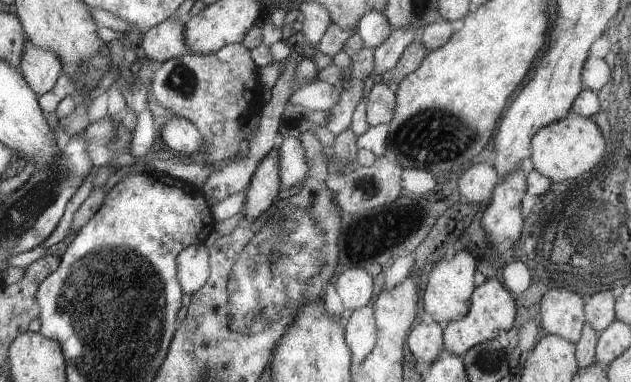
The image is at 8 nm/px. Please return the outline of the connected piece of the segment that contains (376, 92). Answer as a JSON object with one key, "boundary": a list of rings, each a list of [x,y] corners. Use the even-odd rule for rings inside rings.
{"boundary":[[[384,82],[376,84],[366,96],[366,114],[370,130],[380,126],[390,126],[396,116],[396,104],[398,104],[396,88],[390,88]]]}

